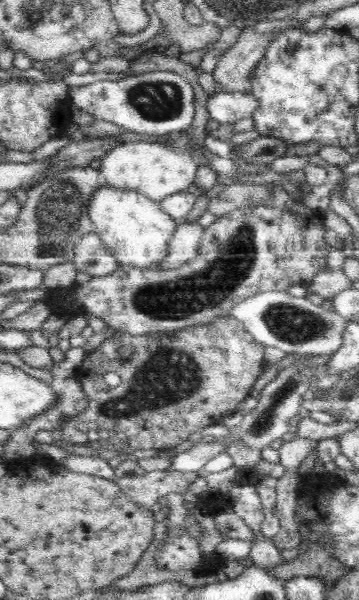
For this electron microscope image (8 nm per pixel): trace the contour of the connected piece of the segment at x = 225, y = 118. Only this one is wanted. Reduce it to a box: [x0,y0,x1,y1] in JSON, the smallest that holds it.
[206,92,258,124]

